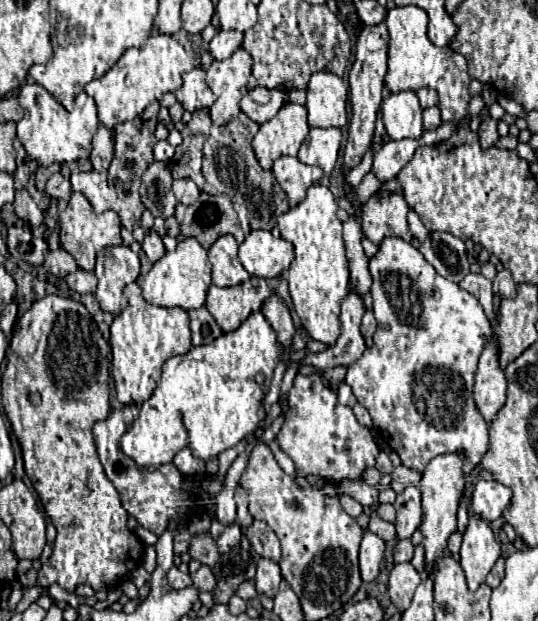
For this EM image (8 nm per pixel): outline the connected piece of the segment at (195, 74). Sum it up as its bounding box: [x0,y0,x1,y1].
[174,68,216,112]

